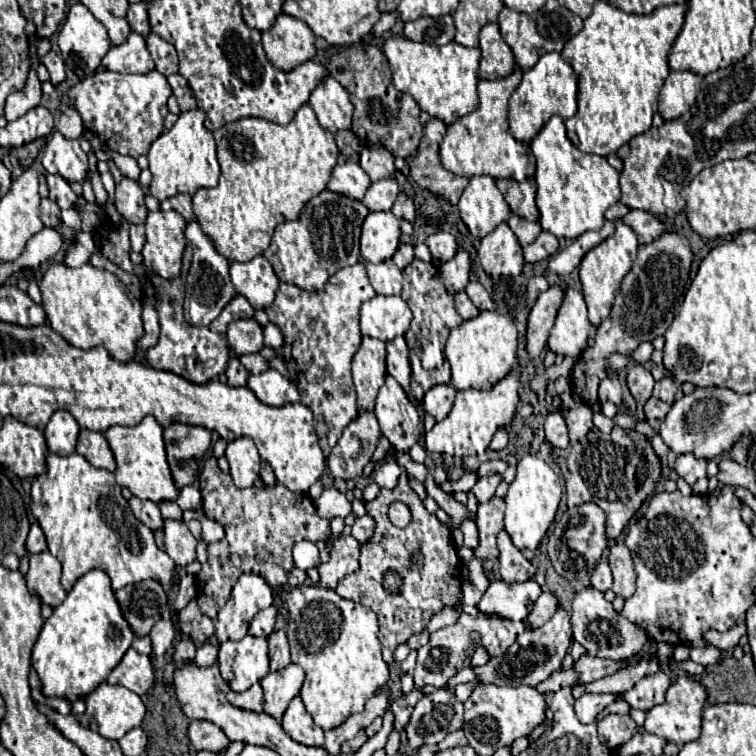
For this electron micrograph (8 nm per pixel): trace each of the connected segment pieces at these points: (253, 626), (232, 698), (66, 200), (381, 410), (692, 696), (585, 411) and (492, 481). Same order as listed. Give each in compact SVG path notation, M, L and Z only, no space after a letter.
M269 606L255 614L255 618L249 624L249 634L267 638L273 632L273 626L275 626L275 606Z
M253 684L247 692L243 694L235 694L235 692L229 692L227 694L227 700L237 706L237 708L243 708L243 710L249 710L249 712L257 712L257 714L263 714L263 690L257 684Z
M47 174L49 198L59 204L59 208L71 208L77 202L77 194L71 190L69 182L59 174Z
M387 376L385 384L379 390L375 416L379 420L381 432L397 450L407 452L423 432L417 408L411 404L405 390L393 376Z
M681 676L667 690L665 704L655 706L655 708L651 708L651 712L647 712L643 728L655 736L661 736L667 742L675 742L677 746L697 740L701 734L701 710L705 706L705 698L707 698L707 692L699 682L695 682L687 676Z
M585 404L579 406L579 408L575 408L575 410L563 412L563 418L565 418L567 428L569 428L569 438L571 438L571 442L575 442L575 440L587 436L587 432L593 430L591 416L593 416L593 414L591 414L591 410L589 410Z
M495 474L491 478L481 478L481 480L477 480L477 484L473 486L471 492L475 494L475 498L477 498L479 504L489 502L495 496L495 488L497 488L499 482L501 482L501 476L499 474Z

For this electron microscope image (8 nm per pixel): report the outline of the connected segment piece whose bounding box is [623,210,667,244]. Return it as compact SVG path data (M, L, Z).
M629 210L629 214L623 216L623 222L635 230L641 244L655 240L667 228L667 224L659 222L653 214L643 212L643 210Z

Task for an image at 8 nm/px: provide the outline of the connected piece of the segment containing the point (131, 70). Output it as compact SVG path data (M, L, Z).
M131 32L123 44L111 46L103 58L103 66L123 74L143 74L155 68L145 38L137 32Z

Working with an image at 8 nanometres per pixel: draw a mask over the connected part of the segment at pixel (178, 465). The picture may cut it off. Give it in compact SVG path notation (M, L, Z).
M175 422L163 430L163 440L175 486L181 490L193 484L199 474L199 464L211 446L211 430Z

